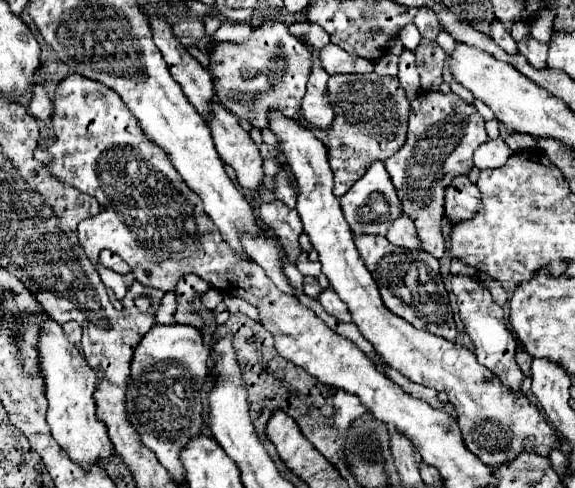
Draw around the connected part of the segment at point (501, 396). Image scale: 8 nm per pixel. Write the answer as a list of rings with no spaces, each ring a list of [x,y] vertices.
[[[275,110],[269,112],[269,120],[269,128],[279,138],[277,148],[285,154],[287,166],[291,166],[299,182],[301,192],[297,196],[297,212],[313,248],[319,252],[323,274],[329,278],[337,296],[347,304],[359,332],[375,346],[379,356],[411,382],[437,392],[447,392],[449,402],[455,406],[457,424],[461,428],[465,446],[489,468],[497,470],[503,466],[503,462],[511,462],[515,454],[521,454],[521,450],[533,450],[545,458],[549,458],[551,450],[559,450],[559,436],[547,418],[541,416],[539,408],[527,400],[521,390],[519,394],[507,390],[499,378],[481,366],[475,354],[465,346],[443,340],[441,336],[433,336],[425,330],[417,330],[383,306],[375,280],[365,270],[365,264],[353,244],[353,236],[347,220],[343,218],[339,200],[333,196],[333,172],[327,162],[325,144],[317,140],[309,128],[303,128],[297,120],[285,118]]]

